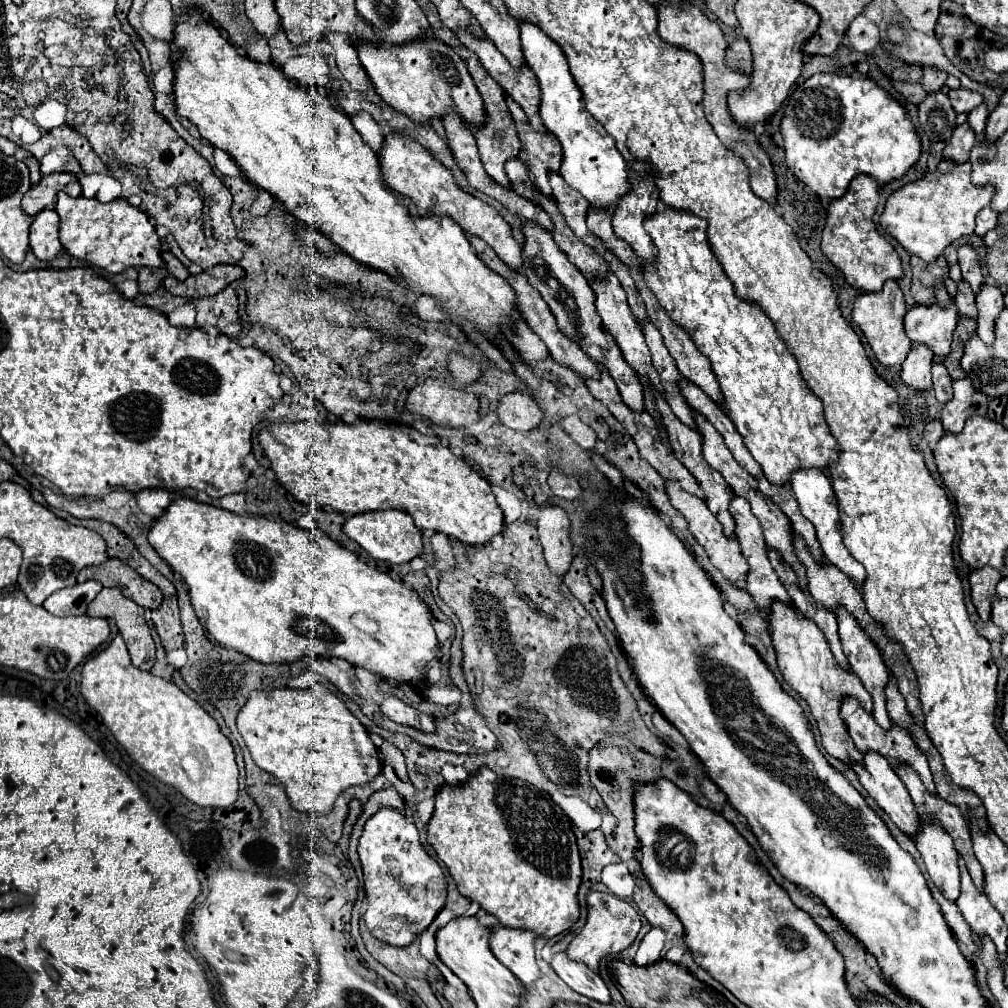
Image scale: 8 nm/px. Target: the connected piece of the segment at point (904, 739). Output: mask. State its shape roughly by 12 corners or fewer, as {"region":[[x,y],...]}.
{"region":[[851,697],[841,705],[859,753],[875,751],[889,765],[909,765],[935,795],[925,755],[905,729],[889,731]]}

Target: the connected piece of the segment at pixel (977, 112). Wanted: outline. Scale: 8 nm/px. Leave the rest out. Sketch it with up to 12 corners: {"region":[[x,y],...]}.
{"region":[[979,105],[969,113],[971,129],[977,137],[985,135],[987,105]]}

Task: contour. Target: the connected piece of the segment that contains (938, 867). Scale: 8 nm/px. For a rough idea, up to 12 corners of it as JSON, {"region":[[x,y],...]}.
{"region":[[923,823],[915,845],[931,881],[959,895],[959,855],[941,825]]}

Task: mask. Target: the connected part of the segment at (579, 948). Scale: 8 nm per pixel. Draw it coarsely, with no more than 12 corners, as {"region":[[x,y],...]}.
{"region":[[611,893],[587,895],[587,923],[567,957],[597,973],[641,929],[633,905]]}

